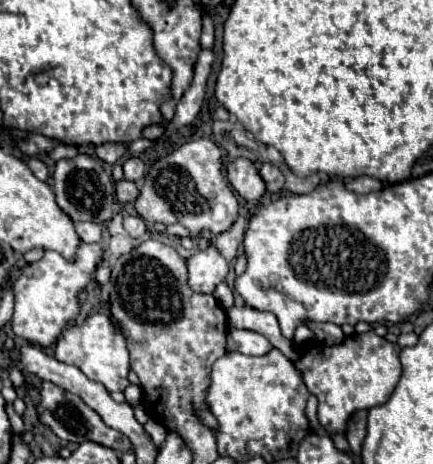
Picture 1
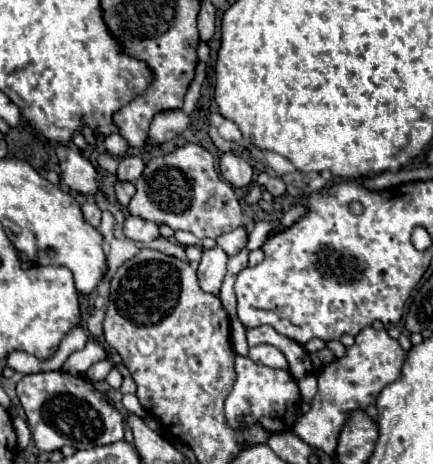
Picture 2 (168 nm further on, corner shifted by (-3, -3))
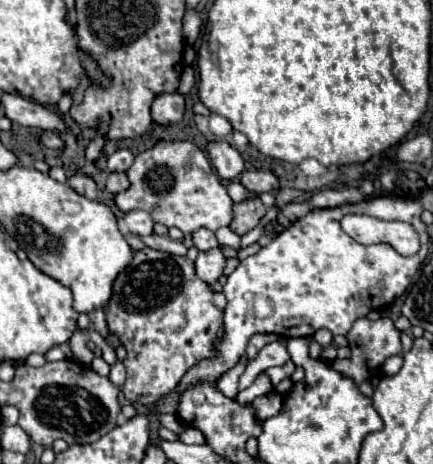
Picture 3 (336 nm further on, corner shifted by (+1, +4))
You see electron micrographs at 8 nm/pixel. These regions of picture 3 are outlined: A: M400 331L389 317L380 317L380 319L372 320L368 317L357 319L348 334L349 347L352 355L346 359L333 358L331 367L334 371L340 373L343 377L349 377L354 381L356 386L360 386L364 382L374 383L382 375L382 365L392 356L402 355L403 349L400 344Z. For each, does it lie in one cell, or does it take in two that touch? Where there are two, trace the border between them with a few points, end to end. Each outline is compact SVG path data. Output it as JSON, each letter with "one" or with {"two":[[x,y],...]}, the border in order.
{"A":"one"}

